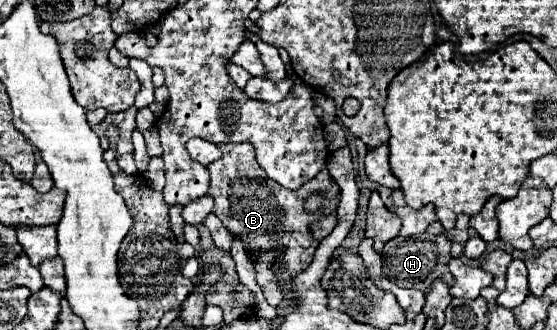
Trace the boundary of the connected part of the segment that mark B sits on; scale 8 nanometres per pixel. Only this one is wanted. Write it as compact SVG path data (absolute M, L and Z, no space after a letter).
M250 142L218 144L218 148L222 150L222 158L208 166L208 194L214 198L214 214L232 232L232 236L244 244L250 258L254 258L254 252L266 252L266 248L270 248L270 252L278 252L280 272L288 276L304 272L310 266L320 244L310 230L310 222L320 220L320 214L308 214L302 206L304 198L312 192L324 192L328 198L328 206L324 208L326 214L330 214L332 208L338 206L340 190L328 168L322 168L322 172L314 176L314 180L302 184L302 188L286 190L280 184L274 184L274 180L270 180L266 172L262 172L262 166L258 166L254 158L254 146Z

